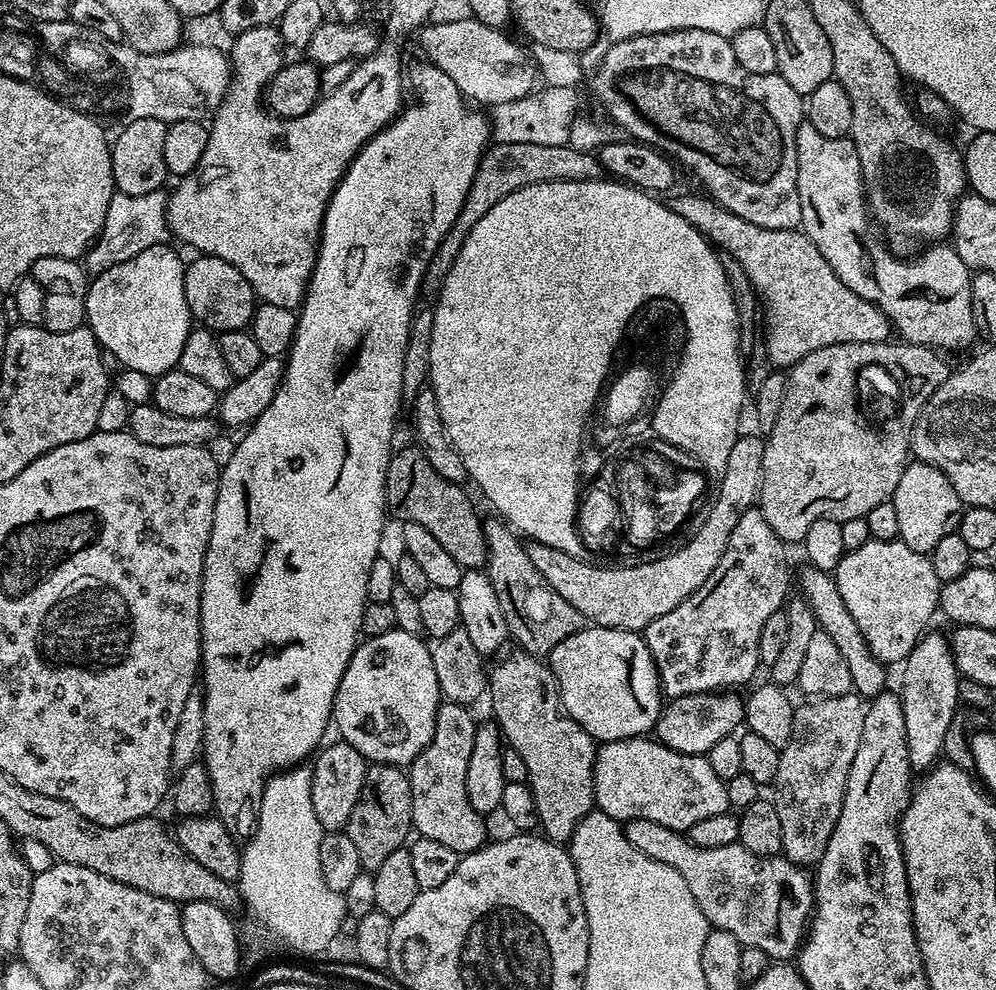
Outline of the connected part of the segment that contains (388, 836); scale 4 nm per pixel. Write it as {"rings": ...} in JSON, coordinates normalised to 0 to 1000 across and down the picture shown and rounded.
{"rings":[[[370,771],[369,786],[365,789],[365,797],[355,814],[355,822],[351,822],[347,839],[351,851],[355,851],[355,856],[359,859],[361,876],[367,881],[377,882],[378,877],[388,871],[391,863],[407,856],[415,835],[414,795],[405,775]]]}

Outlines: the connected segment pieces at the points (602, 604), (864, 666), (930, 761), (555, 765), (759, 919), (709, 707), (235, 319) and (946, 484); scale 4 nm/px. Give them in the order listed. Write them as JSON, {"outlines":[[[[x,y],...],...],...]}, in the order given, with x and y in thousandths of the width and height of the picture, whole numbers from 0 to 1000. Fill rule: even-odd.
{"outlines":[[[[744,438],[739,441],[733,464],[729,467],[729,479],[725,479],[725,491],[721,491],[714,502],[701,539],[682,554],[676,554],[664,566],[648,565],[634,572],[589,570],[582,564],[564,560],[564,556],[556,556],[556,552],[536,545],[526,552],[528,560],[532,560],[532,568],[536,568],[540,580],[544,580],[544,584],[548,584],[548,588],[556,592],[556,597],[568,604],[568,608],[572,608],[572,612],[576,612],[576,616],[580,616],[591,631],[643,638],[650,630],[657,628],[657,624],[673,620],[681,608],[693,604],[693,600],[697,600],[697,596],[701,596],[701,592],[717,580],[717,572],[721,572],[721,564],[725,564],[741,523],[745,523],[745,519],[760,508],[768,441],[758,439]]],[[[807,572],[803,578],[803,598],[802,601],[811,609],[813,616],[817,616],[817,624],[822,637],[833,640],[837,653],[845,660],[845,665],[849,665],[849,673],[853,673],[853,685],[855,694],[860,703],[864,705],[874,705],[881,703],[883,699],[889,698],[892,687],[890,672],[869,653],[869,644],[865,644],[865,636],[861,636],[861,628],[857,628],[857,623],[853,616],[849,616],[849,608],[845,608],[845,600],[841,600],[841,592],[836,579],[826,578],[814,572]]],[[[929,637],[918,657],[914,657],[911,667],[907,668],[908,692],[902,695],[902,702],[910,721],[914,770],[920,778],[931,778],[945,767],[950,737],[954,737],[954,729],[962,722],[964,711],[962,693],[966,684],[960,677],[960,666],[953,643],[936,637]]],[[[525,657],[517,658],[511,663],[503,662],[497,668],[499,671],[492,675],[496,727],[509,755],[520,758],[521,764],[528,769],[529,793],[540,814],[545,843],[566,855],[574,847],[580,830],[595,819],[598,810],[596,770],[600,752],[566,718],[562,694],[553,674],[541,663],[533,663]]],[[[649,826],[630,829],[626,837],[637,859],[645,859],[649,867],[657,867],[657,871],[665,871],[685,883],[689,895],[693,895],[693,903],[697,903],[697,911],[701,911],[716,938],[737,943],[748,958],[761,956],[761,960],[769,960],[775,972],[791,972],[802,963],[817,924],[817,889],[812,882],[811,885],[807,882],[810,880],[804,874],[794,873],[786,864],[753,863],[742,851],[733,855],[697,855],[688,841],[675,840],[673,834],[664,834]]],[[[735,697],[721,699],[706,699],[705,701],[689,701],[680,707],[671,707],[666,712],[663,724],[657,736],[658,746],[668,752],[673,758],[681,758],[690,764],[706,764],[711,761],[713,754],[725,745],[736,742],[739,734],[747,731],[747,707],[739,704]]],[[[204,257],[196,261],[198,263],[188,264],[185,273],[185,296],[194,324],[198,328],[212,331],[218,337],[240,331],[248,332],[259,306],[257,294],[251,285],[247,285],[240,273],[223,261]]],[[[913,468],[894,507],[902,519],[903,544],[914,552],[914,556],[935,560],[946,543],[959,538],[964,532],[966,510],[962,499],[952,480],[936,469]]]]}

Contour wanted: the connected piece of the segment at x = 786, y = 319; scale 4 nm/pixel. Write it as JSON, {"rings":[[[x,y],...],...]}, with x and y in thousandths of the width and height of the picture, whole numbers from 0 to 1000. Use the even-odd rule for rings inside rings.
{"rings":[[[691,194],[688,198],[679,198],[673,202],[673,208],[677,212],[677,216],[681,216],[685,220],[689,220],[689,224],[693,224],[693,228],[697,228],[711,241],[711,245],[718,248],[724,256],[733,258],[739,262],[741,269],[745,269],[745,273],[749,273],[749,281],[753,281],[756,292],[760,296],[767,298],[767,311],[771,314],[771,328],[767,331],[767,339],[765,335],[765,356],[772,369],[775,370],[794,370],[802,366],[809,358],[813,358],[817,354],[825,354],[825,349],[837,349],[845,345],[889,345],[897,338],[898,332],[895,323],[890,321],[890,317],[882,309],[878,309],[869,301],[861,301],[861,297],[857,297],[857,293],[853,293],[853,289],[849,289],[849,285],[845,285],[845,281],[841,281],[841,277],[837,277],[837,273],[833,273],[833,265],[829,265],[829,261],[825,261],[825,257],[821,257],[821,248],[817,248],[817,244],[813,244],[813,240],[808,238],[803,232],[773,232],[765,228],[757,228],[757,224],[749,224],[749,220],[741,220],[741,216],[737,216],[733,212],[729,212],[724,206],[720,206],[718,202],[710,197],[698,198],[697,195]]]}

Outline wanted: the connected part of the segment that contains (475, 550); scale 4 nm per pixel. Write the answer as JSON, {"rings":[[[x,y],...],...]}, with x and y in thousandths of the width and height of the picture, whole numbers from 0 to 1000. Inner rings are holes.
{"rings":[[[399,452],[395,456],[388,475],[386,504],[389,516],[393,520],[395,517],[402,527],[420,527],[420,531],[436,539],[436,544],[455,562],[456,568],[460,568],[463,574],[485,575],[490,564],[490,553],[484,521],[478,518],[473,503],[466,495],[463,490],[444,483],[444,479],[432,471],[428,459],[424,459],[421,453]]]}

